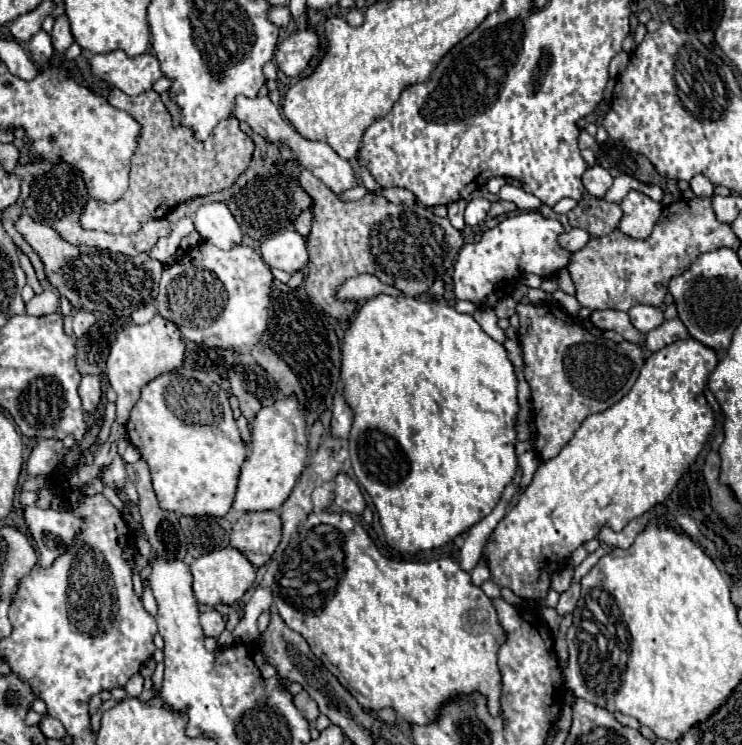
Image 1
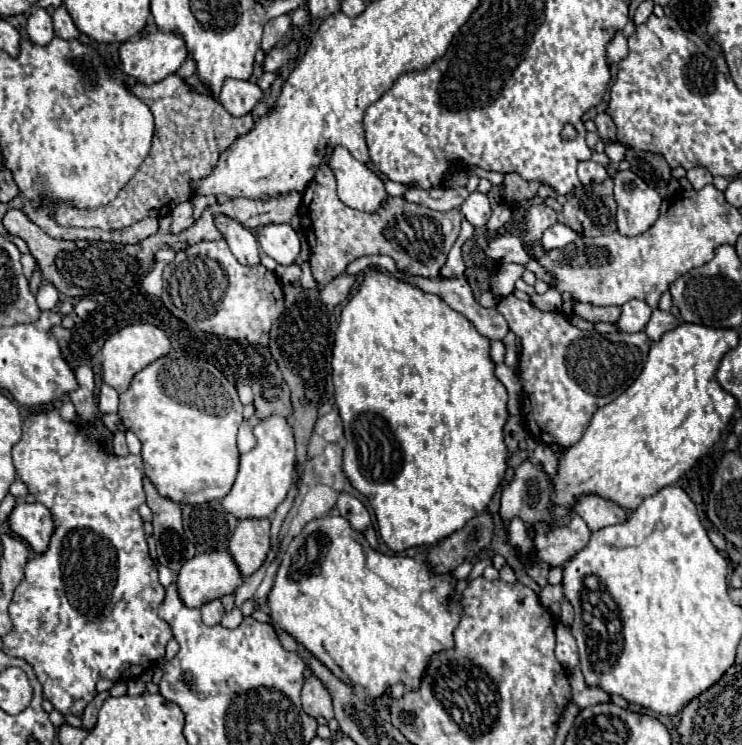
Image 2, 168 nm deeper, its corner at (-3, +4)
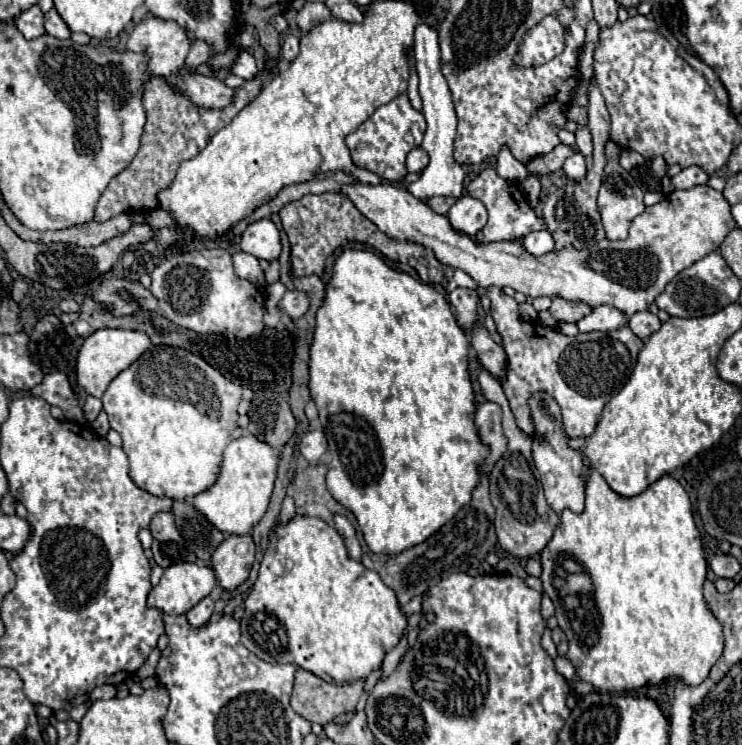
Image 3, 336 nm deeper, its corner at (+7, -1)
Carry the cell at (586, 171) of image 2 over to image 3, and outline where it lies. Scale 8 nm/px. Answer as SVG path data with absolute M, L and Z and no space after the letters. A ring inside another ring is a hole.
M581 153L571 155L571 157L565 161L563 171L565 171L565 175L567 175L571 181L583 181L583 179L585 179L585 175L587 175L585 157L583 157Z

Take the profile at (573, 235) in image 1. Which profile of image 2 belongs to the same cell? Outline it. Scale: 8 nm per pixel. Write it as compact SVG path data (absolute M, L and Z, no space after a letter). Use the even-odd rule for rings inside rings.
M553 224L549 226L543 236L541 236L541 244L545 250L553 250L553 248L565 248L567 244L571 244L573 240L577 238L577 234L569 228L569 226L563 226L563 224Z

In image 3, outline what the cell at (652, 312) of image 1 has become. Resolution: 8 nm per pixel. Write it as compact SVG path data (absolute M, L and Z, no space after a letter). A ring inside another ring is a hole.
M601 305L591 311L591 315L583 317L577 327L581 333L591 333L591 331L617 331L617 327L627 325L627 317L617 311L617 307Z

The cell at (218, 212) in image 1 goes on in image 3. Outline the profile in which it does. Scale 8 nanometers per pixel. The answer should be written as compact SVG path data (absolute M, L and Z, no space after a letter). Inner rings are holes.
M233 253L233 267L235 267L237 277L247 279L251 283L259 283L259 287L267 287L263 271L259 267L259 261L253 255L249 255L249 253Z

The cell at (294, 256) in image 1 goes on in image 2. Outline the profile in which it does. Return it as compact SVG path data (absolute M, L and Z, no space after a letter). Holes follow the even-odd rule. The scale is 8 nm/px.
M267 224L257 230L257 242L261 250L277 264L293 264L299 256L299 236L291 224Z

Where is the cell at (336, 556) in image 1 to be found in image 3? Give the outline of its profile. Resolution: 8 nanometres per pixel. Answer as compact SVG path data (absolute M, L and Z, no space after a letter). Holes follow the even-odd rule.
M293 517L287 525L273 527L271 545L259 567L257 583L245 601L241 643L269 663L293 663L326 682L344 684L367 679L373 671L377 671L383 665L383 657L401 641L407 623L409 617L397 603L393 589L385 587L379 573L349 559L345 543L335 527L317 517ZM277 631L285 631L287 639L275 639L279 635Z

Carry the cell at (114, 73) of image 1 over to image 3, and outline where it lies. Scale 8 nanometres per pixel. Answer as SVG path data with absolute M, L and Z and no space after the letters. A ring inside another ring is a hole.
M147 17L133 29L125 49L147 55L149 75L169 77L181 71L191 43L175 21Z

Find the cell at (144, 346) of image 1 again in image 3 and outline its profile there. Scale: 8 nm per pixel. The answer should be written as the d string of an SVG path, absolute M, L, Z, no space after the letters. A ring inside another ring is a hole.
M99 329L89 335L79 349L77 357L77 383L79 387L93 397L103 397L109 383L125 371L131 363L135 363L145 351L149 351L151 341L141 331L125 331L125 329Z

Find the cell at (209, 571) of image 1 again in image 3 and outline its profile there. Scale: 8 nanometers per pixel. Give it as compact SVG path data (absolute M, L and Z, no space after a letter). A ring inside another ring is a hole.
M175 563L173 567L167 567L159 585L151 589L149 593L149 607L157 607L163 613L169 615L183 615L191 607L195 607L201 599L205 599L213 589L217 587L217 575L211 567L207 565L197 565L197 563Z

